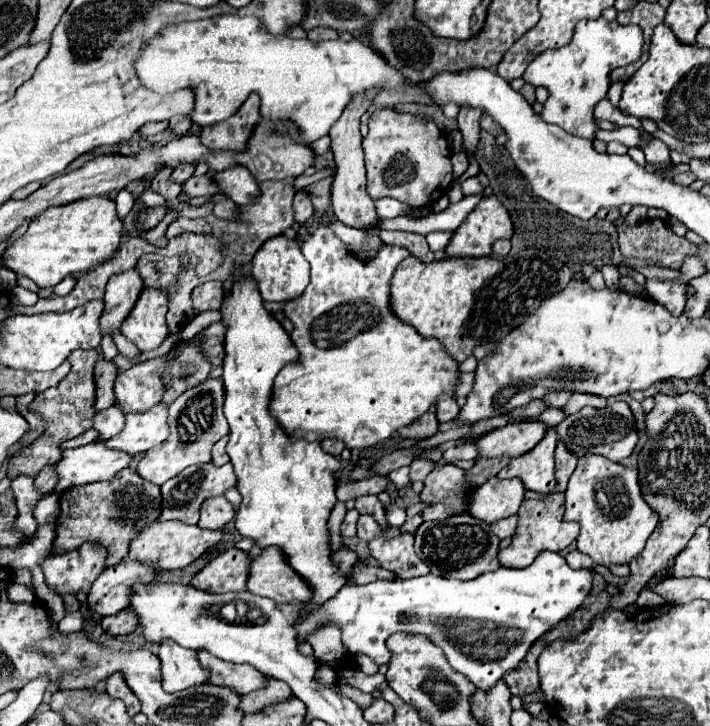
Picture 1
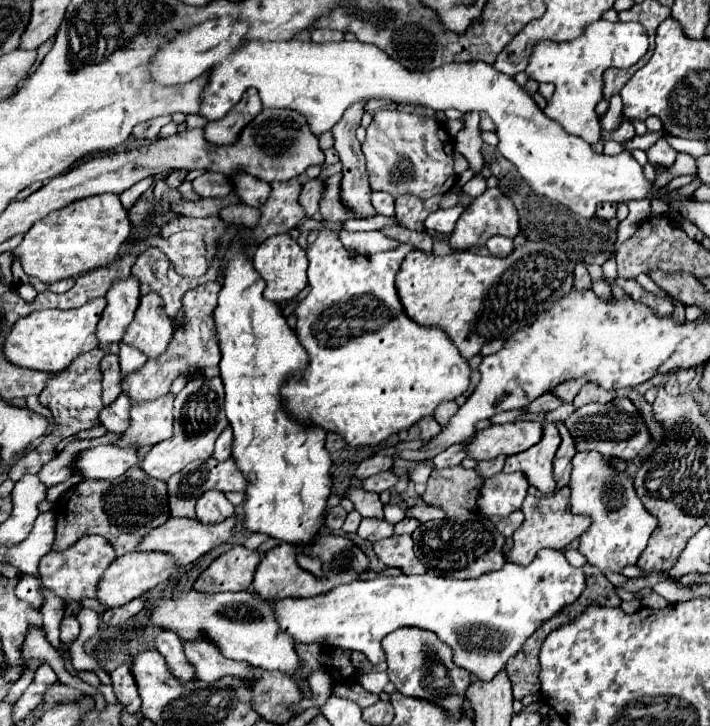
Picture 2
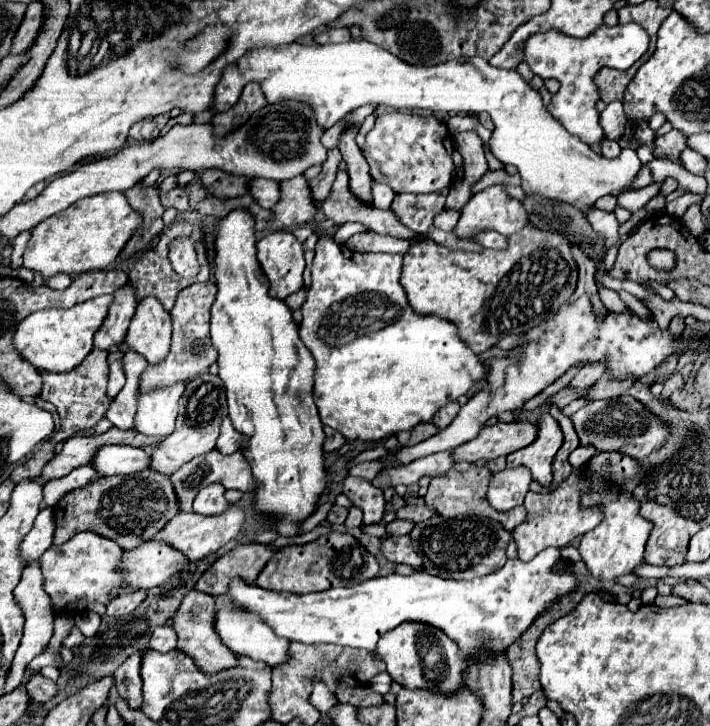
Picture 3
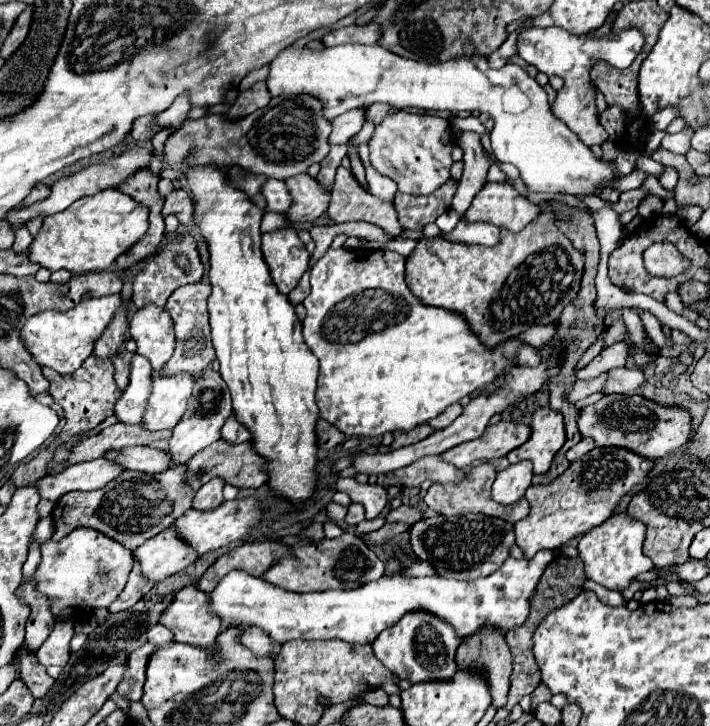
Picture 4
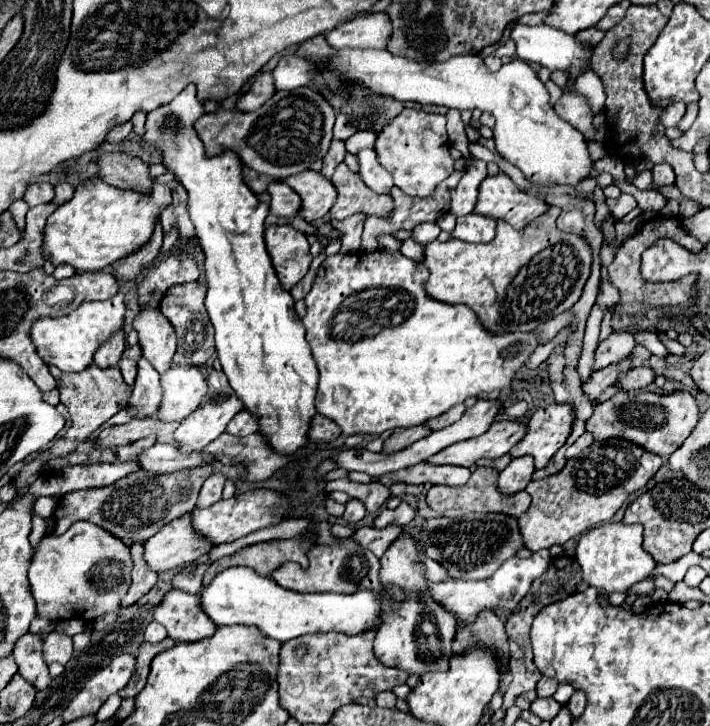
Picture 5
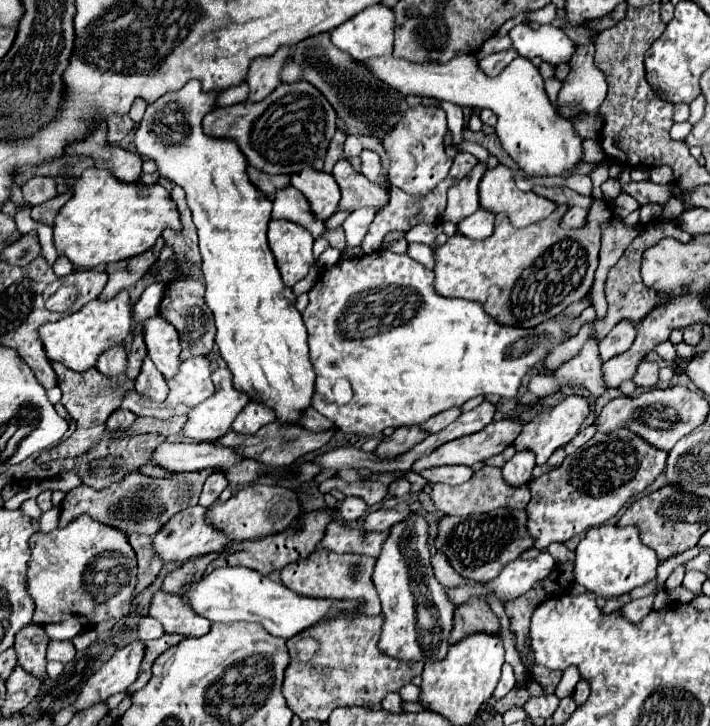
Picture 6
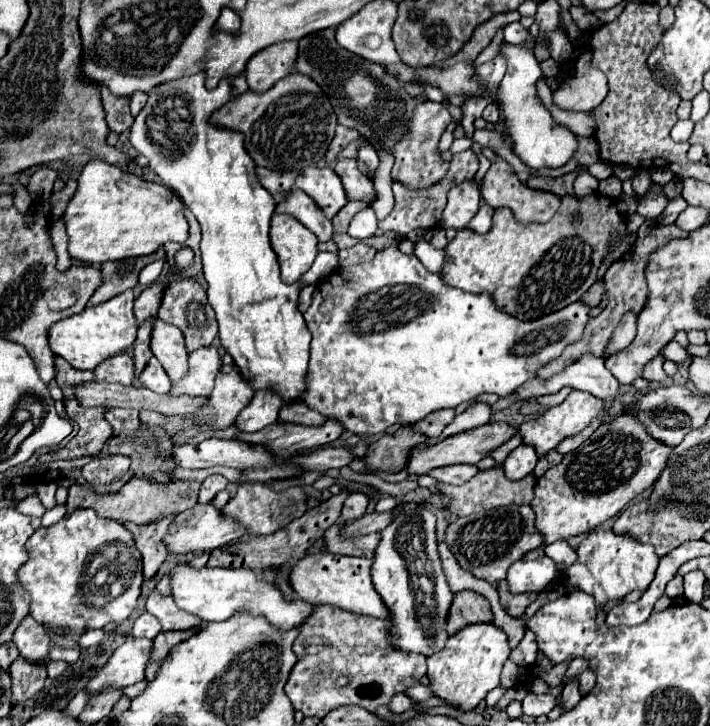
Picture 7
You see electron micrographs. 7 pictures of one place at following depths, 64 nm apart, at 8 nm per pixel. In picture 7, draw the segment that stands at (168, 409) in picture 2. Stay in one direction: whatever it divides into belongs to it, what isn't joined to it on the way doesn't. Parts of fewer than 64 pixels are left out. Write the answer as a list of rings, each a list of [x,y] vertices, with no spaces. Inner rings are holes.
[[[210,344],[208,348],[198,348],[190,354],[190,368],[184,380],[178,384],[172,384],[172,394],[192,394],[192,396],[210,396],[214,388],[216,372],[222,366],[220,348]]]

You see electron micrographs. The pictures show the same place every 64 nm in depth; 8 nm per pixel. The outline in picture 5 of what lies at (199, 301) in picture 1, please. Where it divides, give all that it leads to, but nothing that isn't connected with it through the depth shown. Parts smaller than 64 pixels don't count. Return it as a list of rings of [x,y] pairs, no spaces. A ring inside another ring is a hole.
[[[188,282],[172,286],[160,302],[160,312],[170,320],[178,336],[178,350],[174,354],[174,364],[178,366],[180,364],[202,366],[214,354],[214,328],[204,308],[204,296],[206,296],[206,284],[202,286],[200,282]]]

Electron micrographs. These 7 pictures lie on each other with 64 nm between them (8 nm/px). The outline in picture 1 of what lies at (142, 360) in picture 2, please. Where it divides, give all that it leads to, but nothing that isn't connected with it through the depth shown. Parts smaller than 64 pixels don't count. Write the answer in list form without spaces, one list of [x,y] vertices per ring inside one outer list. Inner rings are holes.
[[[116,332],[112,338],[114,338],[116,346],[118,346],[118,352],[120,352],[122,356],[126,356],[128,360],[136,360],[136,358],[140,356],[140,350],[138,350],[130,340],[126,340],[120,332]]]

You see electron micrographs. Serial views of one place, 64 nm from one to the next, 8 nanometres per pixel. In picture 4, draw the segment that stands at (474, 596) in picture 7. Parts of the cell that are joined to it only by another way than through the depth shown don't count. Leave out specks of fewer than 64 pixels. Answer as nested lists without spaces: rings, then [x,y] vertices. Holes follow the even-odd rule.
[[[484,626],[480,628],[480,632],[462,638],[456,652],[456,662],[460,668],[476,666],[484,670],[492,686],[492,704],[496,708],[504,706],[510,686],[512,656],[500,630]]]

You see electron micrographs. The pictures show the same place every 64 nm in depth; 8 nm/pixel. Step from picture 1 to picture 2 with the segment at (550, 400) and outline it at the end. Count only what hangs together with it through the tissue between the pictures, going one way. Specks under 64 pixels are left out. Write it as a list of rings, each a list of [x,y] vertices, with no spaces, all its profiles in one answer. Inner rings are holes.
[[[571,380],[558,385],[552,393],[558,396],[558,398],[562,398],[564,403],[570,403],[574,400],[576,394],[578,394],[584,384],[586,384],[586,380]]]

